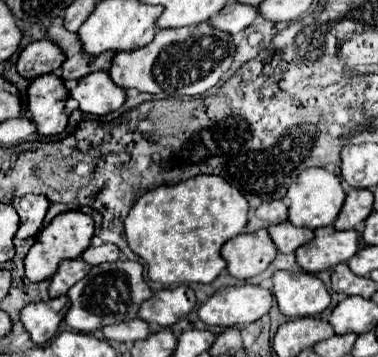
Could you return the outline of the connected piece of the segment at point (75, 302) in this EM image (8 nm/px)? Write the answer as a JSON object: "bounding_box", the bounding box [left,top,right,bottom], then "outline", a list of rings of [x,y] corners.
{"bounding_box":[64,261,152,333],"outline":[[[114,261],[114,263],[102,263],[92,267],[92,271],[84,279],[74,283],[74,287],[68,291],[70,309],[64,321],[74,331],[92,333],[104,325],[134,319],[140,303],[152,295],[152,289],[146,285],[142,271],[144,267],[138,261]]]}

